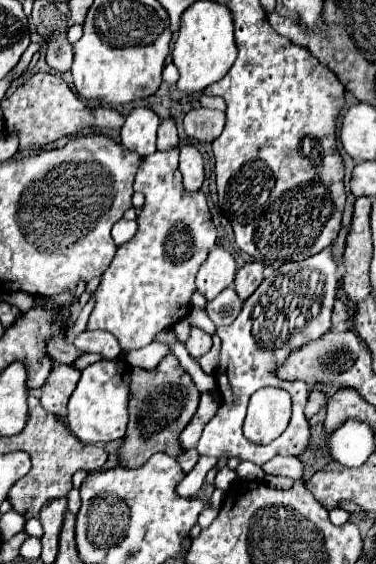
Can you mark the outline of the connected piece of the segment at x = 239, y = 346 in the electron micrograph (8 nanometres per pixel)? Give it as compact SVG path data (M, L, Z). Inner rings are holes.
M331 248L301 260L289 262L277 268L271 276L267 276L261 286L245 300L239 318L231 326L219 326L217 336L221 338L221 356L219 356L219 374L217 374L217 388L221 390L223 402L217 414L207 422L203 436L197 444L197 452L203 456L223 456L227 454L237 456L241 460L251 460L257 466L269 462L273 456L299 456L309 448L311 430L309 422L303 414L309 388L305 382L285 382L273 376L273 370L289 356L289 352L297 350L299 346L321 338L331 328L331 310L335 302L335 292L339 286L339 266L331 256ZM263 386L283 388L291 394L293 414L289 420L287 430L283 436L275 438L271 444L261 446L243 436L243 420L247 412L247 402L251 394Z

